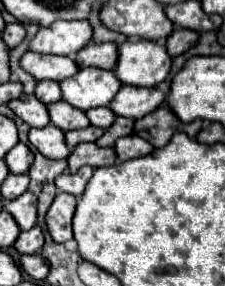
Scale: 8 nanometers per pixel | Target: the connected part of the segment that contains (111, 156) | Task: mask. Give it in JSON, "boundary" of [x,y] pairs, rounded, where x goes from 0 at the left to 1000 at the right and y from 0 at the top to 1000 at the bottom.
{"boundary":[[[356,500],[302,549],[302,584],[311,605],[338,605],[364,577],[409,577],[427,584],[480,584],[516,570],[516,528],[507,521],[453,521],[427,500]]]}

